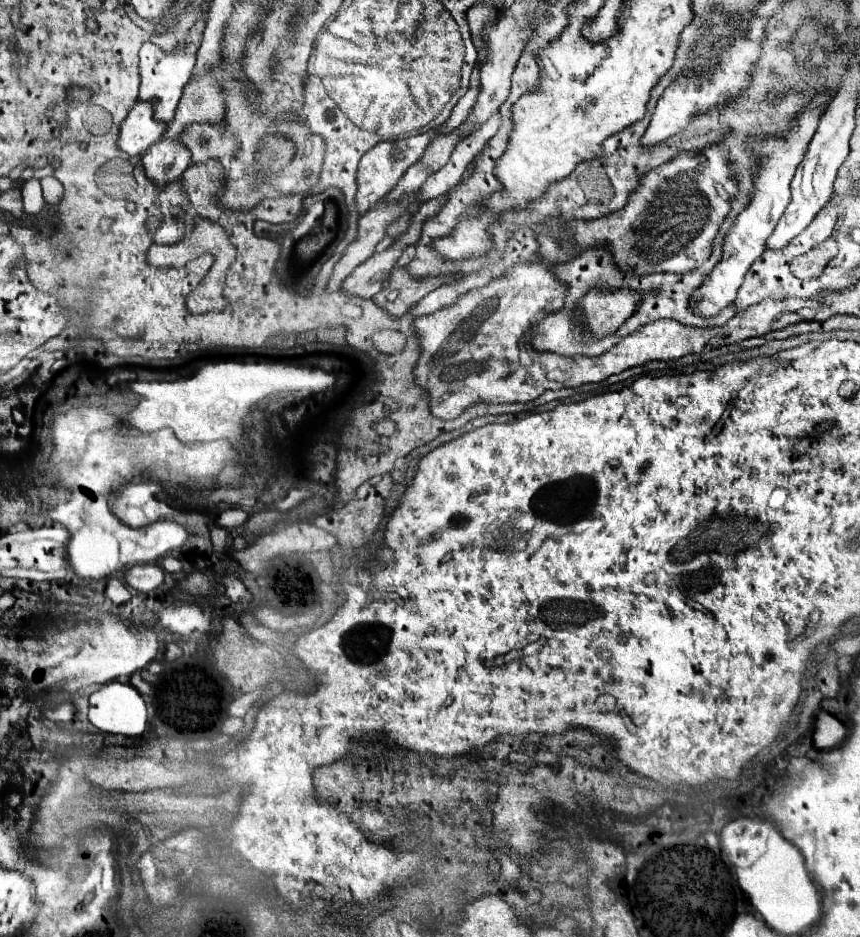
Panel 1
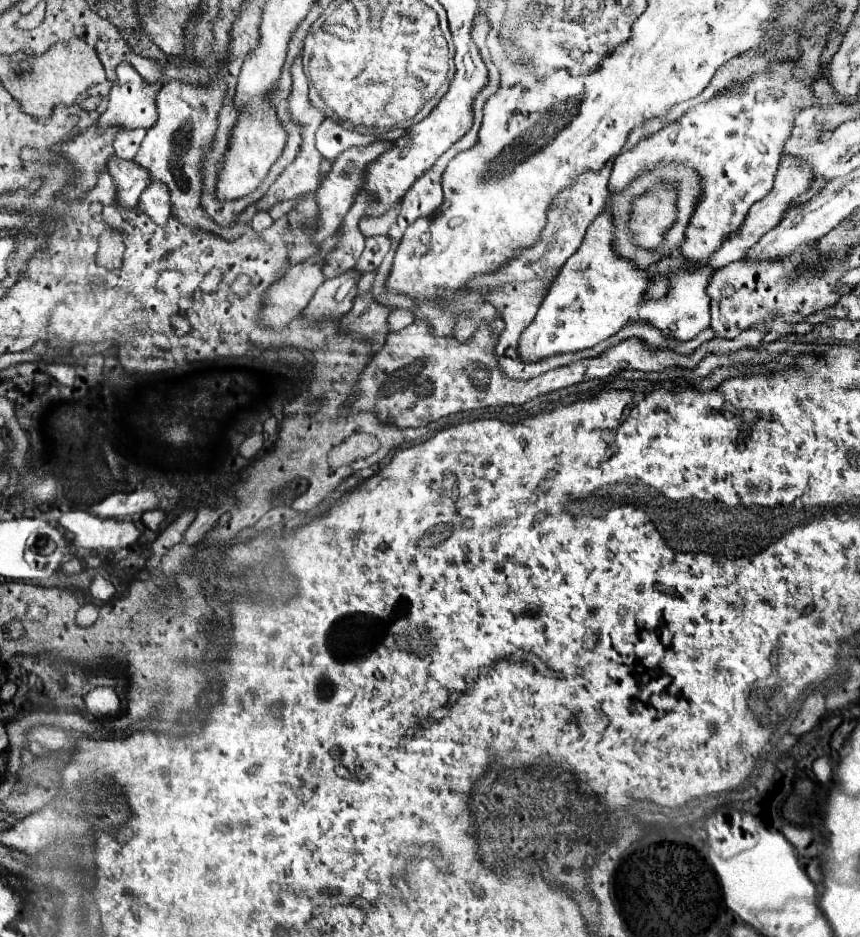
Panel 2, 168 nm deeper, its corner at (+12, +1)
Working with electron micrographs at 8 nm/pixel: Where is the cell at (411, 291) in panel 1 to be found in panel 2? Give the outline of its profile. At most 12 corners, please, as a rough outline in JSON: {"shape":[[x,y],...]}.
{"shape":[[371,292],[357,294],[341,328],[367,336],[377,352],[389,334],[387,314]]}

